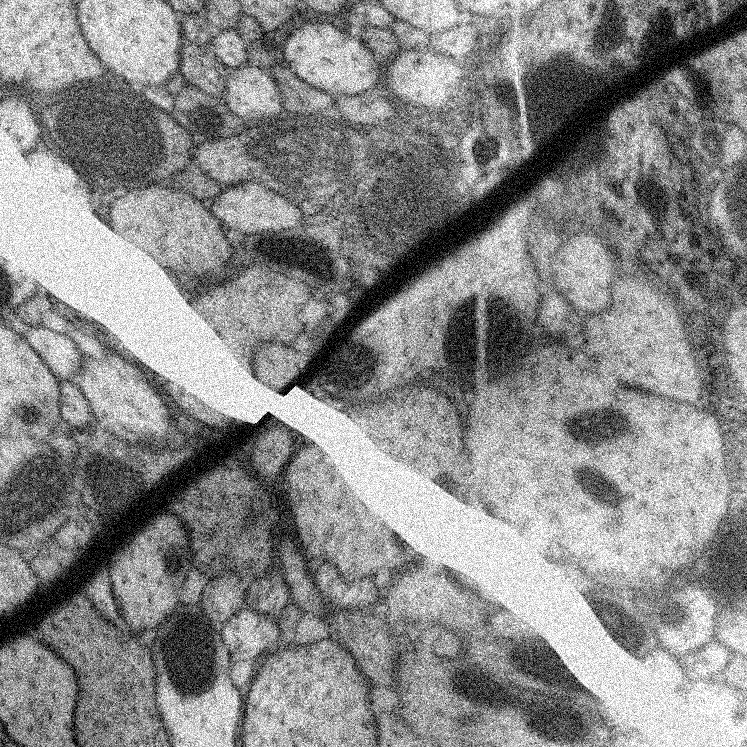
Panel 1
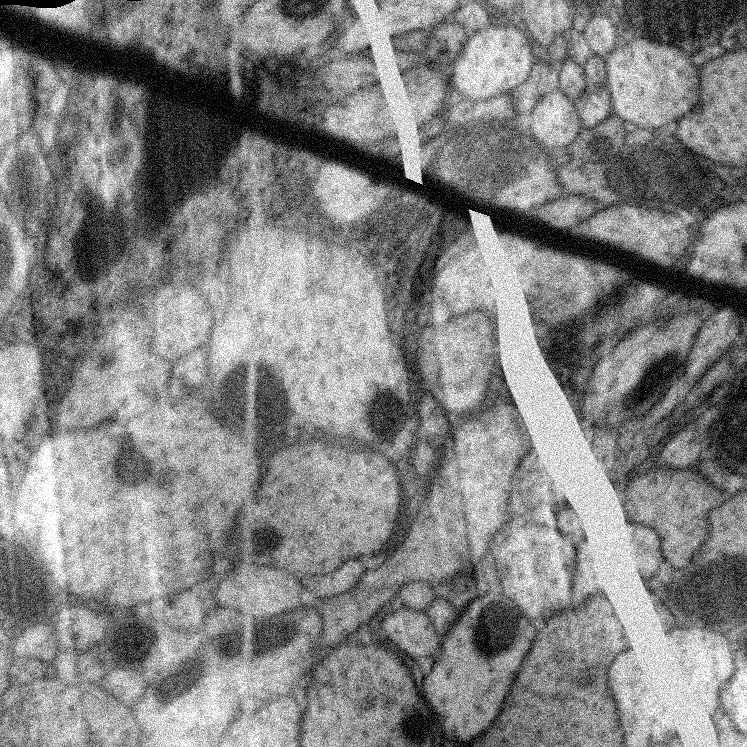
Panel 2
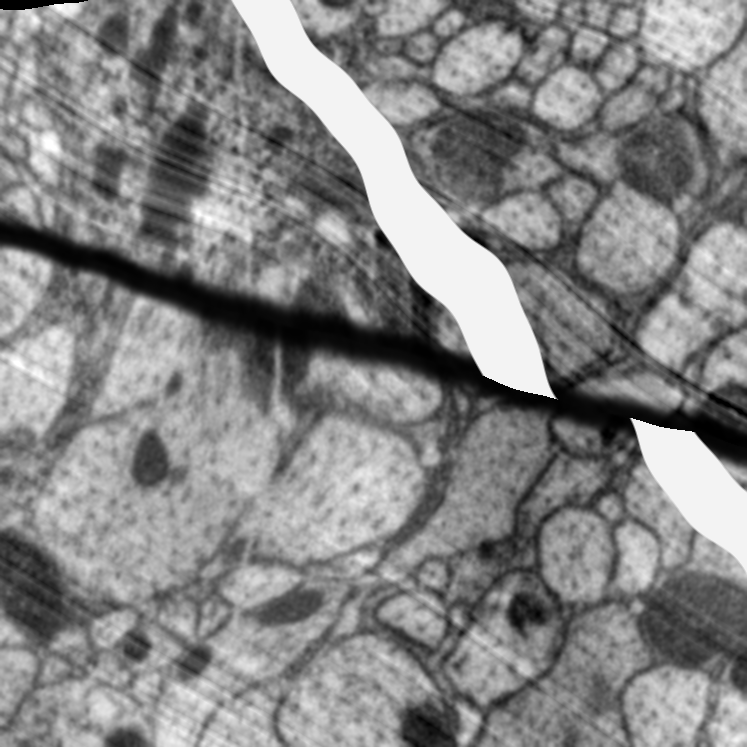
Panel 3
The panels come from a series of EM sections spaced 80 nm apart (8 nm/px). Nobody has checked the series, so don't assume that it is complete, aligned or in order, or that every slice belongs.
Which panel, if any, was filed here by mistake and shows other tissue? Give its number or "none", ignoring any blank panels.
none

